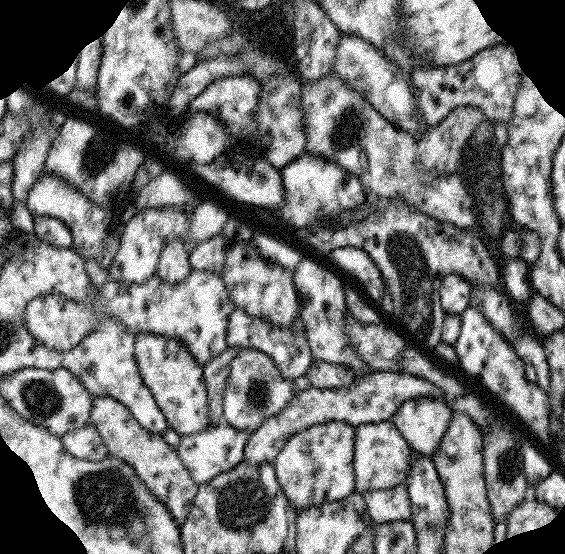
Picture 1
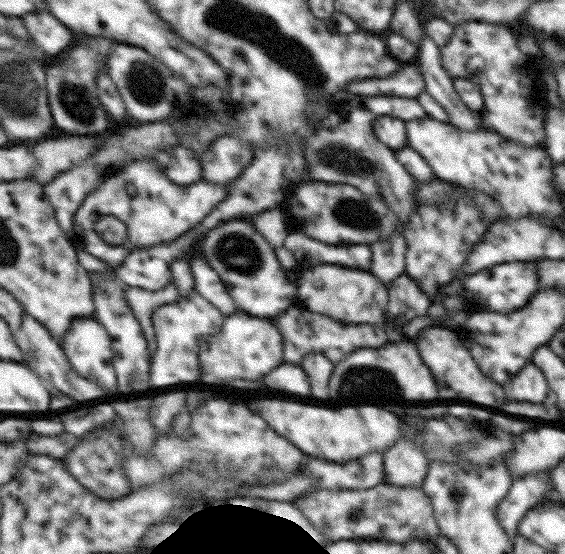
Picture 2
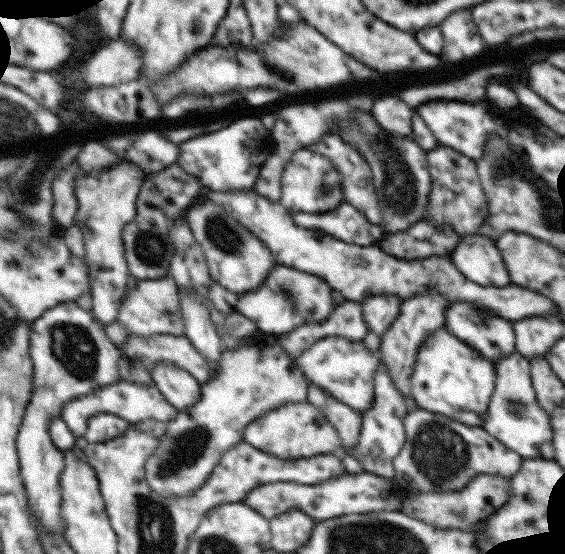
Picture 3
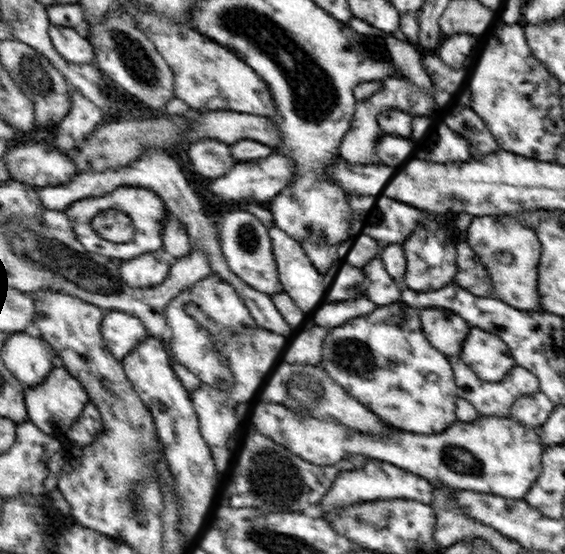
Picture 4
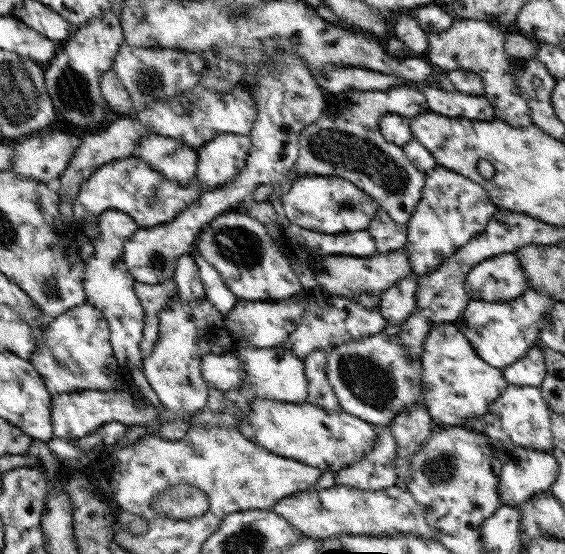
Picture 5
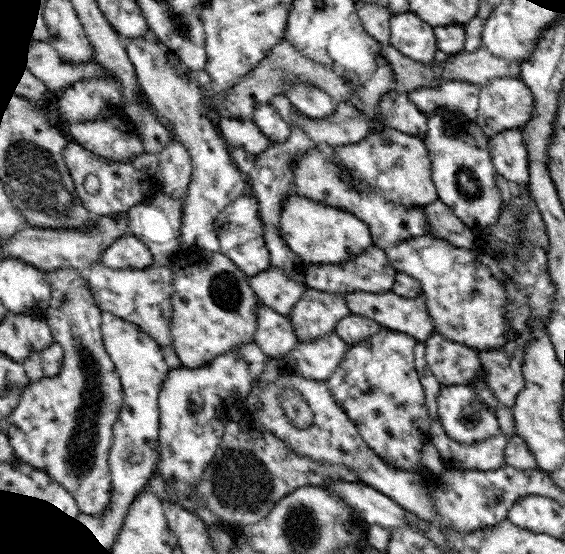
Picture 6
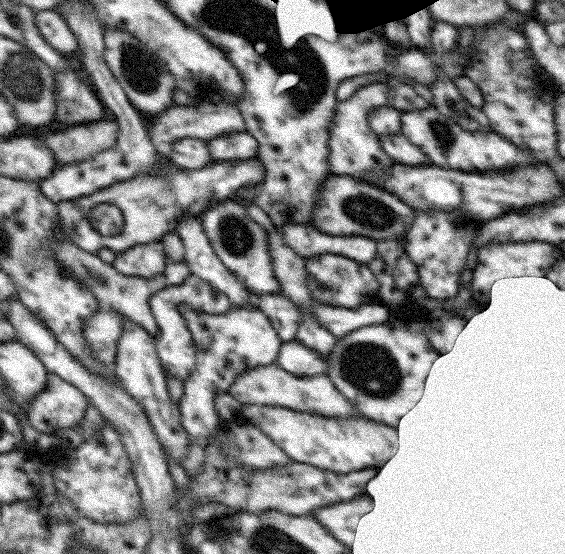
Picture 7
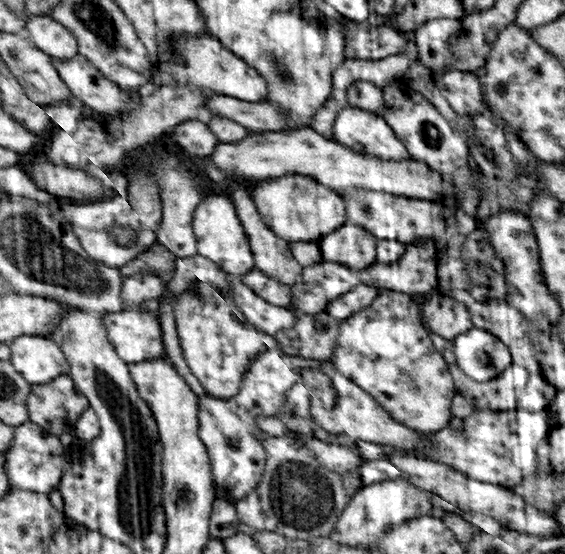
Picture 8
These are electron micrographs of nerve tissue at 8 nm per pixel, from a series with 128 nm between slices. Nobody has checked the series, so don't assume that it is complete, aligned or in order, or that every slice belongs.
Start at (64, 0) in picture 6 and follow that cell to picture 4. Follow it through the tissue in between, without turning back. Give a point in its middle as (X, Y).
(2, 92)

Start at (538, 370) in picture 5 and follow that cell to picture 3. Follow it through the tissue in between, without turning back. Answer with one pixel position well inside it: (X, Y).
(534, 338)

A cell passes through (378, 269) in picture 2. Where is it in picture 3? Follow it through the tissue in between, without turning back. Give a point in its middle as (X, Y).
(358, 182)

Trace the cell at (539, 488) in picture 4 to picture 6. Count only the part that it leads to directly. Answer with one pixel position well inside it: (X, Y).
(536, 513)

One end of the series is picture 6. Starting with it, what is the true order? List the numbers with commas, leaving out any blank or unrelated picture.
6, 8, 4, 7, 2, 5, 1, 3

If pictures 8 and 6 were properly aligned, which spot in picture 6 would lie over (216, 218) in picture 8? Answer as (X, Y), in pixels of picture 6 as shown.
(239, 217)

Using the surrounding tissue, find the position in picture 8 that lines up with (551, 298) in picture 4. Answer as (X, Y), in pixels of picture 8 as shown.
(548, 292)

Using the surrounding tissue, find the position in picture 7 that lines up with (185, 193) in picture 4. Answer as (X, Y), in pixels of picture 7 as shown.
(172, 186)

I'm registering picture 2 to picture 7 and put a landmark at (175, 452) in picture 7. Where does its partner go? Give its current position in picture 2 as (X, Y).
(176, 434)

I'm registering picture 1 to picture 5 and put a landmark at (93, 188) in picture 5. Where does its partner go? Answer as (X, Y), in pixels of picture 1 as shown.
(220, 94)

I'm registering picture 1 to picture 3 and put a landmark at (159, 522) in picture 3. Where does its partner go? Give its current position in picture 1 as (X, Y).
(14, 331)

